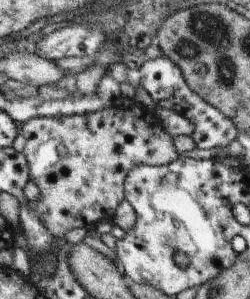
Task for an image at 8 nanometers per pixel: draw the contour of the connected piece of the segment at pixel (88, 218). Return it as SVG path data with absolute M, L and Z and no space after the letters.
M122 98L118 107L108 103L100 110L85 115L36 117L21 124L20 132L26 139L23 153L28 160L29 178L40 191L39 199L33 204L35 213L57 239L64 239L64 234L72 228L91 228L100 219L113 220L116 208L125 199L123 184L132 167L167 165L179 158L173 136L162 128L158 112L148 110L140 102L128 98Z

